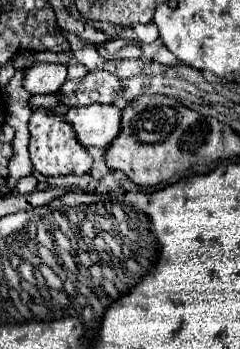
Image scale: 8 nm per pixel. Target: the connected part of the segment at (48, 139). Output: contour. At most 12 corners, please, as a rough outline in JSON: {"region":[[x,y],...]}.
{"region":[[38,108],[30,162],[42,176],[84,176],[92,156],[62,116]]}

